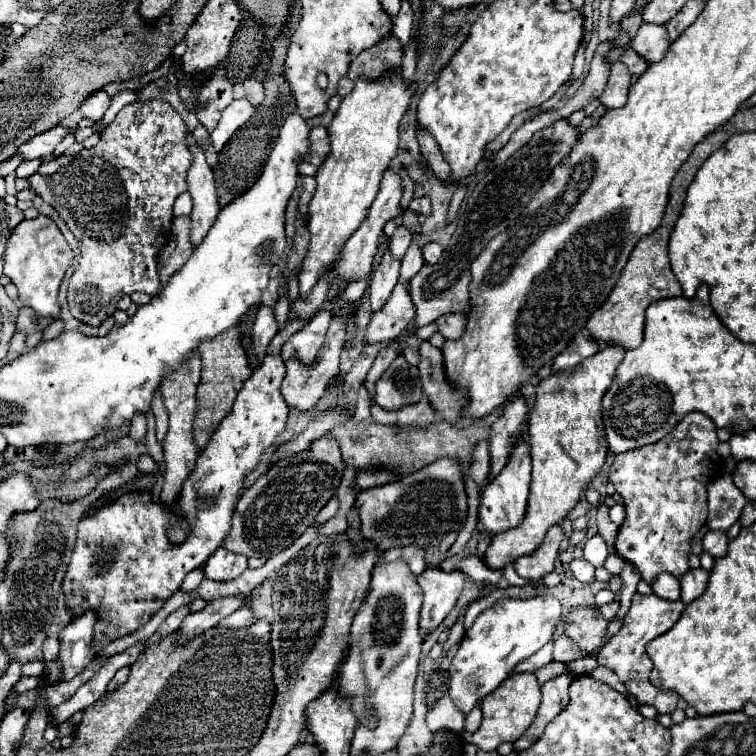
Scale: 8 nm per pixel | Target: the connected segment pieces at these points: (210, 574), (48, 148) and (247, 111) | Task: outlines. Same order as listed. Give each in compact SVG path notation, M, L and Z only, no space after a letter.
M218 548L206 562L204 572L206 578L210 580L218 580L218 582L226 582L226 580L234 580L238 578L248 566L246 566L246 556L242 554L234 554L226 548Z
M54 126L54 128L46 130L46 132L42 132L42 134L36 134L36 136L32 136L28 142L24 142L24 144L18 146L18 154L20 154L22 158L30 158L30 160L50 156L50 154L54 152L56 144L58 144L58 142L62 140L62 136L66 134L66 130L68 130L68 128Z
M246 98L234 100L234 102L222 112L222 118L220 118L218 126L216 126L214 132L210 134L214 150L220 152L220 150L224 148L224 144L234 136L234 132L240 130L254 114L256 114L256 106L252 106Z

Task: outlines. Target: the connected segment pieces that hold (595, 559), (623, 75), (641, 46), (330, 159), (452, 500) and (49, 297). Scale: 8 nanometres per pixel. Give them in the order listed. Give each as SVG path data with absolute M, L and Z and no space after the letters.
M600 534L592 536L586 544L584 544L584 558L592 564L592 566L602 566L604 560L608 556L608 548L604 544L604 538Z
M620 60L614 62L608 84L606 84L606 90L600 96L600 102L606 108L622 108L628 100L630 86L632 86L632 74L628 72L628 66Z
M644 22L632 42L632 48L644 56L648 62L658 62L664 58L666 50L670 46L668 30L662 24L648 24Z
M392 66L380 78L356 78L352 92L342 98L340 108L328 126L330 152L314 176L316 192L308 204L306 228L310 232L310 246L298 276L300 298L310 294L322 272L332 266L342 242L346 242L346 238L350 238L366 218L370 202L378 192L380 178L398 154L400 120L404 118L414 94L416 84L406 84L402 66Z
M444 458L396 482L358 492L354 508L360 514L360 536L374 542L378 550L414 544L424 550L428 566L438 566L462 530L468 504L458 462Z
M40 214L38 218L24 220L14 228L4 252L4 274L12 278L14 286L18 288L18 298L24 306L30 306L40 318L56 320L60 316L58 288L64 280L68 266L72 264L72 258L72 248L58 230L56 222Z

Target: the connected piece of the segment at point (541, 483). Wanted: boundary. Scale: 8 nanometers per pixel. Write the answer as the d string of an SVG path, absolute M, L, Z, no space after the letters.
M598 350L598 354L586 358L576 370L566 374L550 374L538 384L536 404L530 414L528 444L532 454L532 484L524 520L510 530L494 534L484 554L484 564L492 570L504 568L508 562L516 562L520 556L532 554L544 540L546 532L564 520L568 512L580 500L582 490L600 472L608 442L602 424L602 396L608 390L618 362L622 362L624 350Z

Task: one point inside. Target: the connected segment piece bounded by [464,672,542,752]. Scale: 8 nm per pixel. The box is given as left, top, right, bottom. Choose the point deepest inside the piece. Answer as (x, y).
(508, 711)

